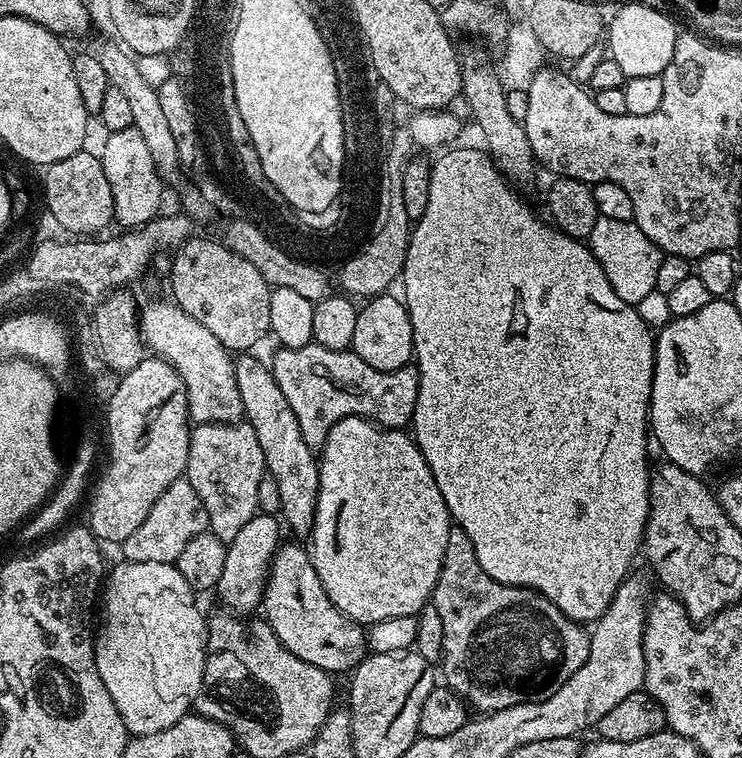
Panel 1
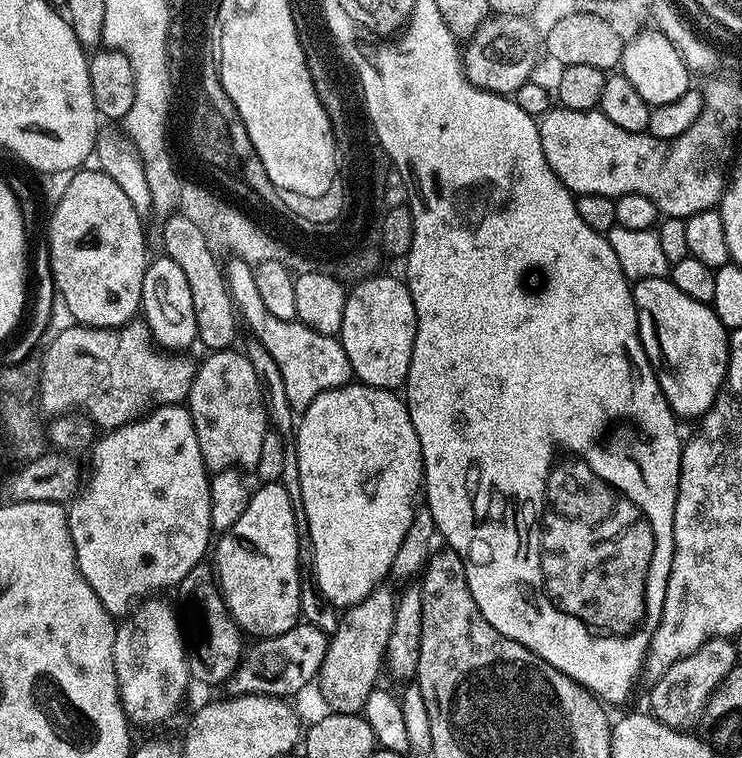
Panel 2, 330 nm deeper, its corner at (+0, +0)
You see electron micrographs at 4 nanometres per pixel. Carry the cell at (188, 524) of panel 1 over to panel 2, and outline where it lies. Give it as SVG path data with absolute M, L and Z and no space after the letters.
M183 403L153 407L139 418L129 421L128 424L105 431L93 443L90 449L91 456L92 473L86 476L82 487L66 508L68 529L70 538L74 542L74 554L82 578L86 578L86 582L92 587L94 594L98 594L102 606L106 606L110 615L114 618L124 618L135 613L149 598L160 594L156 592L162 591L163 588L175 589L182 582L182 578L186 578L186 574L190 574L190 570L194 570L194 566L207 557L204 556L207 552L209 555L210 545L214 540L214 529L210 522L210 473L204 464L202 450L198 450L198 434L194 430L194 422Z

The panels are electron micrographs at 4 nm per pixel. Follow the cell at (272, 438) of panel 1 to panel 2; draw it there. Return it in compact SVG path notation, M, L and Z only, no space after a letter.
M179 211L165 215L164 229L160 232L160 240L164 243L163 255L167 259L178 262L186 283L190 285L190 299L194 301L194 320L199 343L205 344L205 349L219 350L232 348L236 340L236 324L238 328L238 313L232 296L228 292L228 278L225 265L220 264L217 253L210 242L199 230L198 225L190 222Z

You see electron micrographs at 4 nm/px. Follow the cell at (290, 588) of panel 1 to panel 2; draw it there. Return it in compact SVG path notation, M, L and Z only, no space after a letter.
M261 483L257 487L242 518L219 533L214 556L215 552L214 571L220 593L236 624L247 635L276 636L301 623L298 526L290 495L281 483Z

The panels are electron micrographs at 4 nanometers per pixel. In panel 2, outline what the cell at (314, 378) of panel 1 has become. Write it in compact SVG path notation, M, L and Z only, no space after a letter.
M235 255L230 260L226 264L228 292L232 296L239 319L243 327L245 324L253 332L254 340L265 347L277 362L278 371L282 374L286 398L289 399L289 406L292 407L293 413L305 412L310 402L314 402L314 398L318 398L320 392L342 388L349 383L353 379L352 367L339 339L318 334L297 319L274 318L274 314L270 314L270 310L266 310L266 305L262 303L258 286L254 286L253 265Z

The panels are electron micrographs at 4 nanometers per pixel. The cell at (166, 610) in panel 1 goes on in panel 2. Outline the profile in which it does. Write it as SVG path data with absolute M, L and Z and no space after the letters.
M156 598L147 601L139 612L127 617L117 627L115 636L115 672L119 680L120 701L129 719L142 724L170 717L186 692L188 680L192 678L179 617L176 618L164 603L158 601Z

